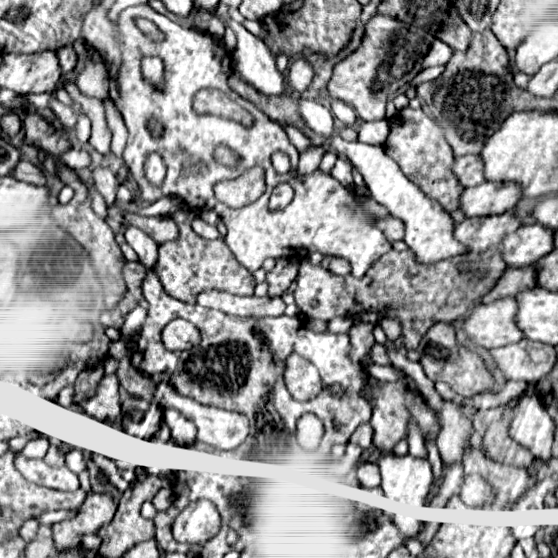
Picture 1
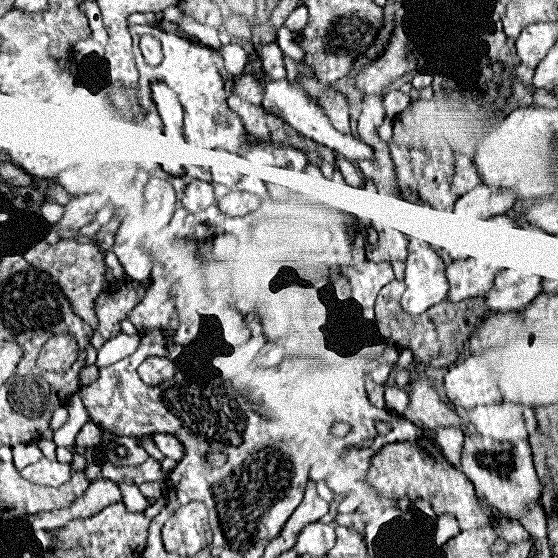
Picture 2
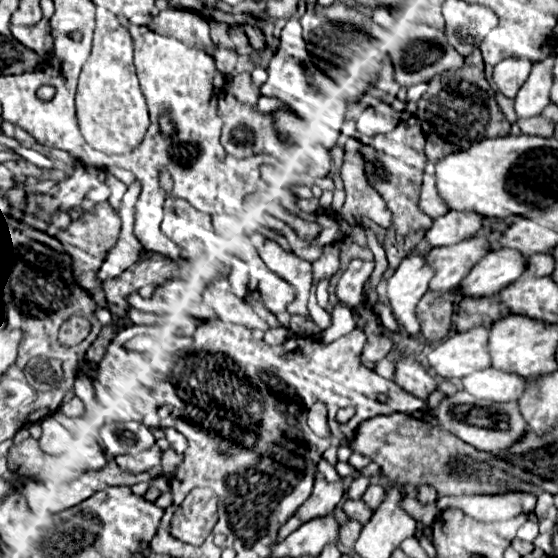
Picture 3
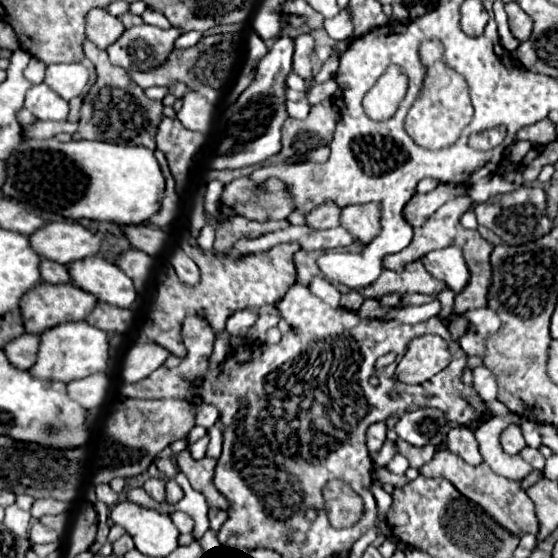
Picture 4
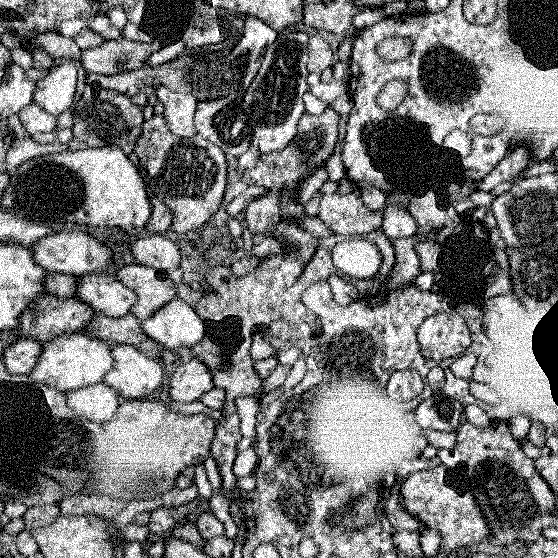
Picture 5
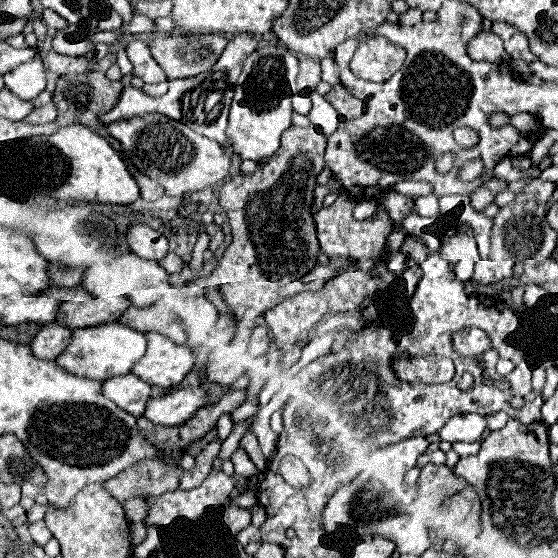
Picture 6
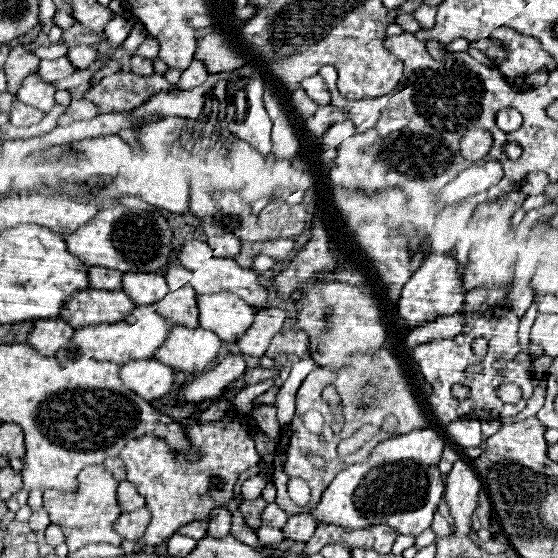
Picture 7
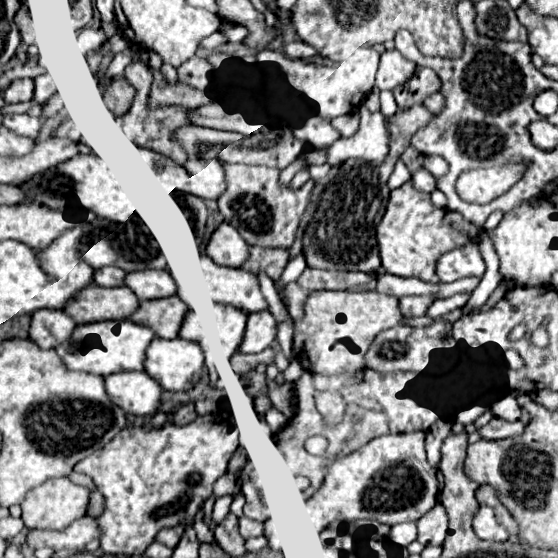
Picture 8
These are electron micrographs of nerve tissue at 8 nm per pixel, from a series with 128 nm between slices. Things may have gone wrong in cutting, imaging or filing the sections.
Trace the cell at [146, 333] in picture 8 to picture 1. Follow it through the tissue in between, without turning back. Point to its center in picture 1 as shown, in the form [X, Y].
[547, 317]

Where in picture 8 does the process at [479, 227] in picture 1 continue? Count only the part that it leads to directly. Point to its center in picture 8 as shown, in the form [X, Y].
[233, 287]

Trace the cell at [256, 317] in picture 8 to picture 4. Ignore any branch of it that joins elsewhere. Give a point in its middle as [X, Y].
[138, 365]

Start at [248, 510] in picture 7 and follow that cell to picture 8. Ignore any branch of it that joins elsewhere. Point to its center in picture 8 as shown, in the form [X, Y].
[228, 535]

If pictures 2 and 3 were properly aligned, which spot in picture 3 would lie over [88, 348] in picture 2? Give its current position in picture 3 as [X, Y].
[104, 323]

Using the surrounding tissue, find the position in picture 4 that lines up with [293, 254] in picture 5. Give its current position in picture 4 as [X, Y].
[283, 265]

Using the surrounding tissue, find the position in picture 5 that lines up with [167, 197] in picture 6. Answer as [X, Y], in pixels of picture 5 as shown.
[195, 218]

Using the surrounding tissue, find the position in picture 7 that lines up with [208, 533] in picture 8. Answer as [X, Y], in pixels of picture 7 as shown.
[239, 524]

